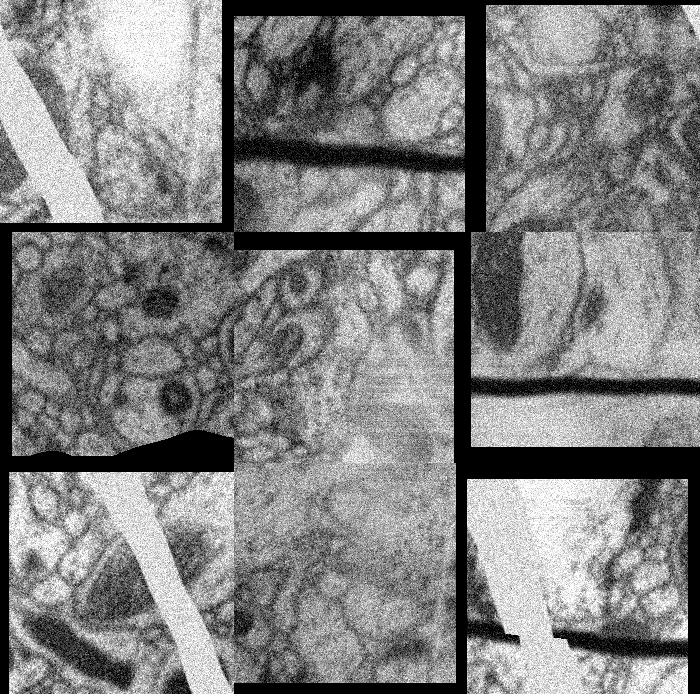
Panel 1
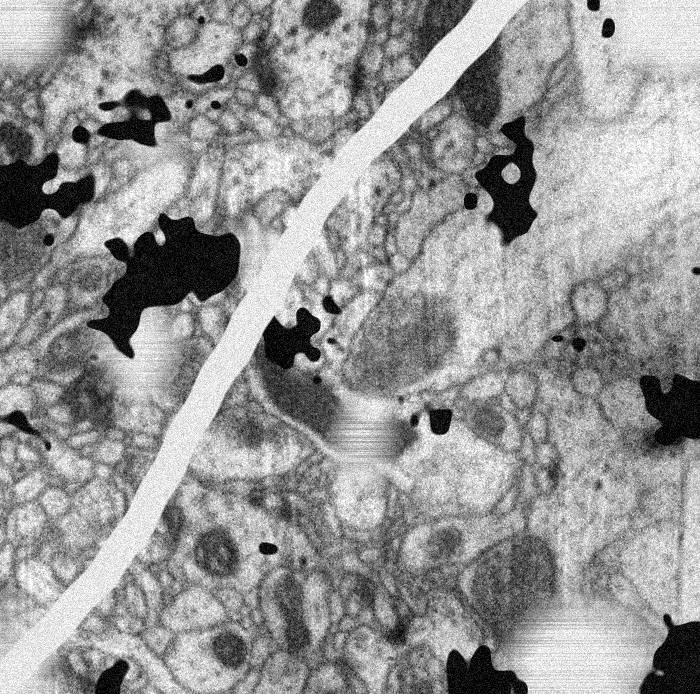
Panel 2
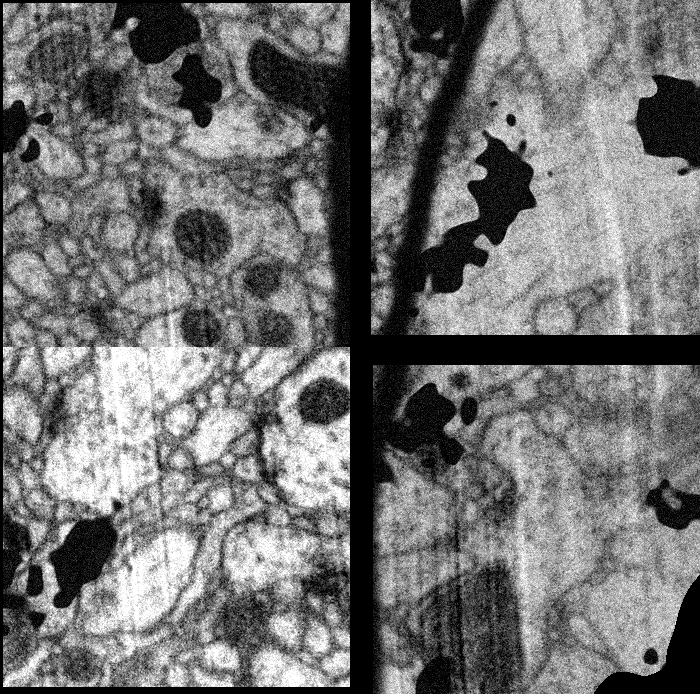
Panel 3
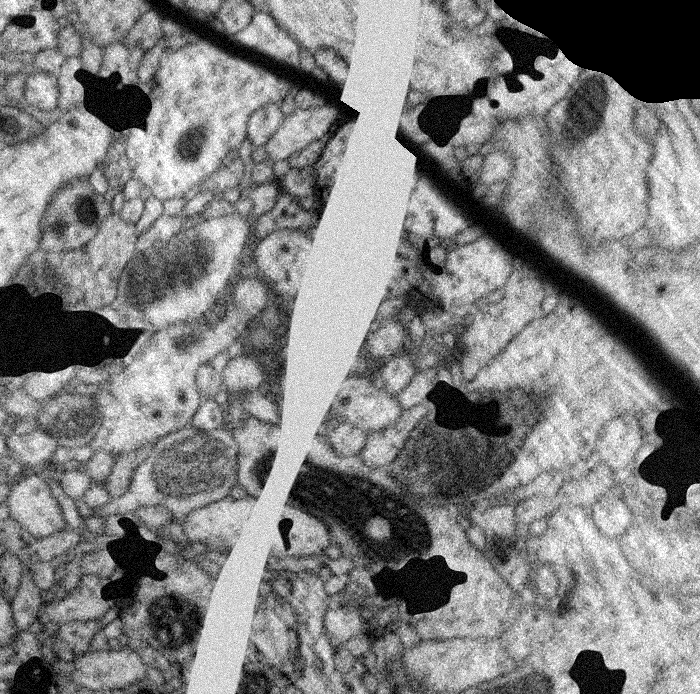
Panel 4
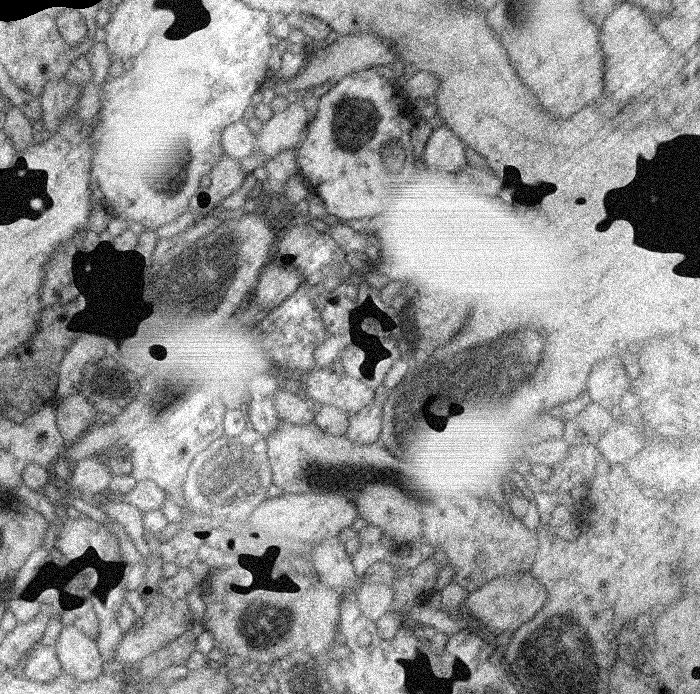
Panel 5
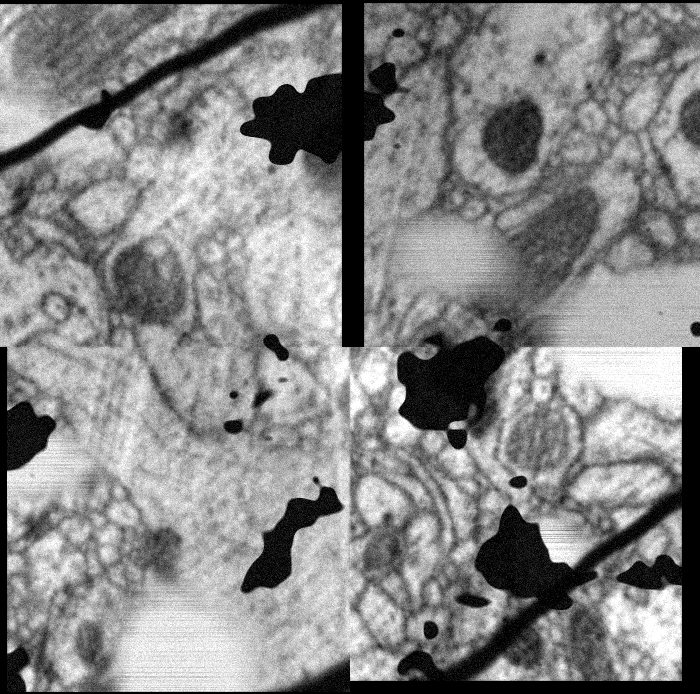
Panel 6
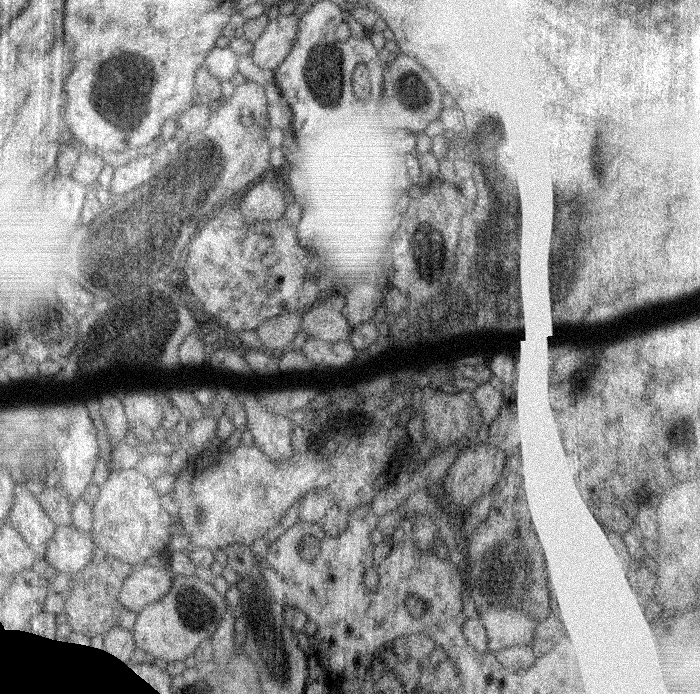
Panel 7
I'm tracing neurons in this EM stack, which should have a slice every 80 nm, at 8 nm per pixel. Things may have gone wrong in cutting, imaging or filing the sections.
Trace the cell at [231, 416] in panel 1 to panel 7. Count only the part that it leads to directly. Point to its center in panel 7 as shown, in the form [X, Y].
[241, 682]

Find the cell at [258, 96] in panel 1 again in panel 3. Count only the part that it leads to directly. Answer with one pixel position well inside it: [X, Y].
[19, 411]

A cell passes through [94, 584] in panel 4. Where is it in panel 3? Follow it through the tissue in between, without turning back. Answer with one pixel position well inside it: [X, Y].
[121, 233]

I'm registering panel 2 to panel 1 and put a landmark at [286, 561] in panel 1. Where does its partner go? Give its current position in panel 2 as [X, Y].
[535, 361]

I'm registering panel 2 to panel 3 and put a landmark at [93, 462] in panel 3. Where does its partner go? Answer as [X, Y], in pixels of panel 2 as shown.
[100, 76]

